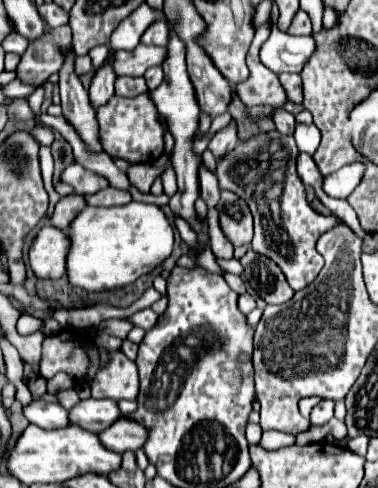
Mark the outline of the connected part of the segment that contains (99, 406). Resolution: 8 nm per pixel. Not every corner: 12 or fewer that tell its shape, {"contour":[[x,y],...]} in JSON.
{"contour":[[79,400],[71,424],[101,432],[121,416],[115,400]]}

